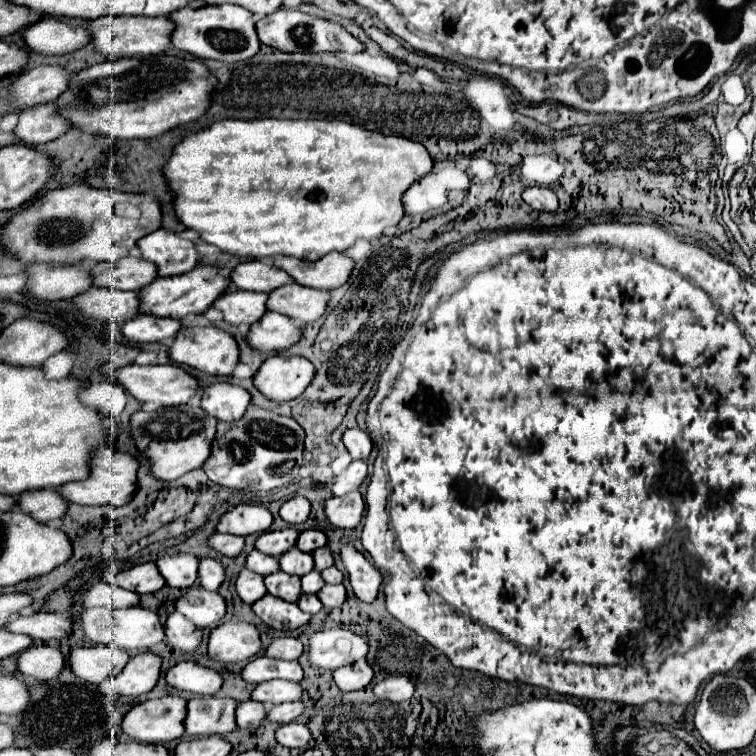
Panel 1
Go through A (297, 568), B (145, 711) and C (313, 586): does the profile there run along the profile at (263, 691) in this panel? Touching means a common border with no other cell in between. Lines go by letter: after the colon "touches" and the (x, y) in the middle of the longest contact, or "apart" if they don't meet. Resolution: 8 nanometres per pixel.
A: apart
B: apart
C: apart

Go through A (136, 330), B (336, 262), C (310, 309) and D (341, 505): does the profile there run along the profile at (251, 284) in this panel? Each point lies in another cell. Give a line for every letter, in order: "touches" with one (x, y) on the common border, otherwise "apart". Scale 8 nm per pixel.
A: apart
B: touches (283, 270)
C: touches (280, 287)
D: apart

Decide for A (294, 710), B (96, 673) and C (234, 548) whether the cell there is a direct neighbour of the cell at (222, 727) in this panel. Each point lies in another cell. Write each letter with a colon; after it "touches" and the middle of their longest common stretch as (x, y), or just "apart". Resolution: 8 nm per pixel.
A: apart
B: apart
C: apart

